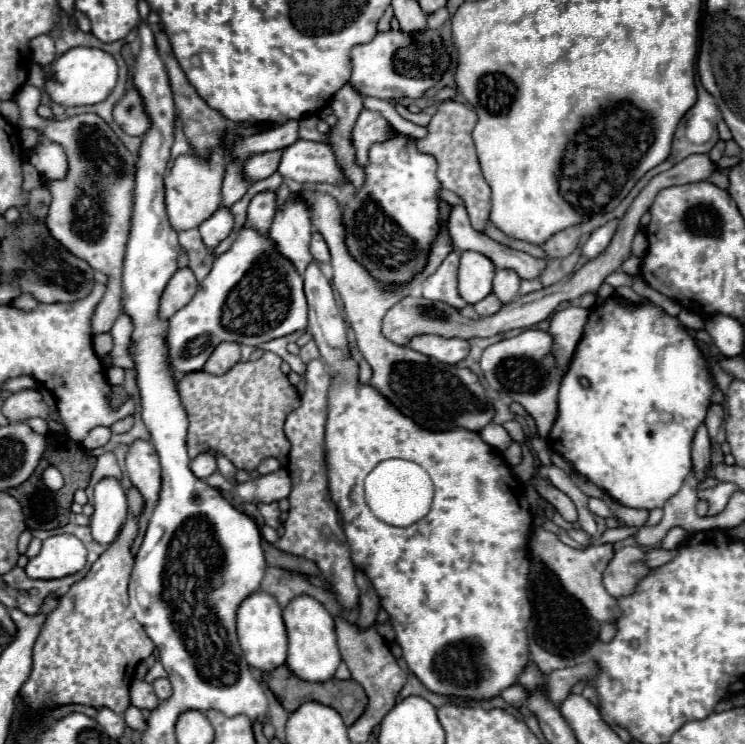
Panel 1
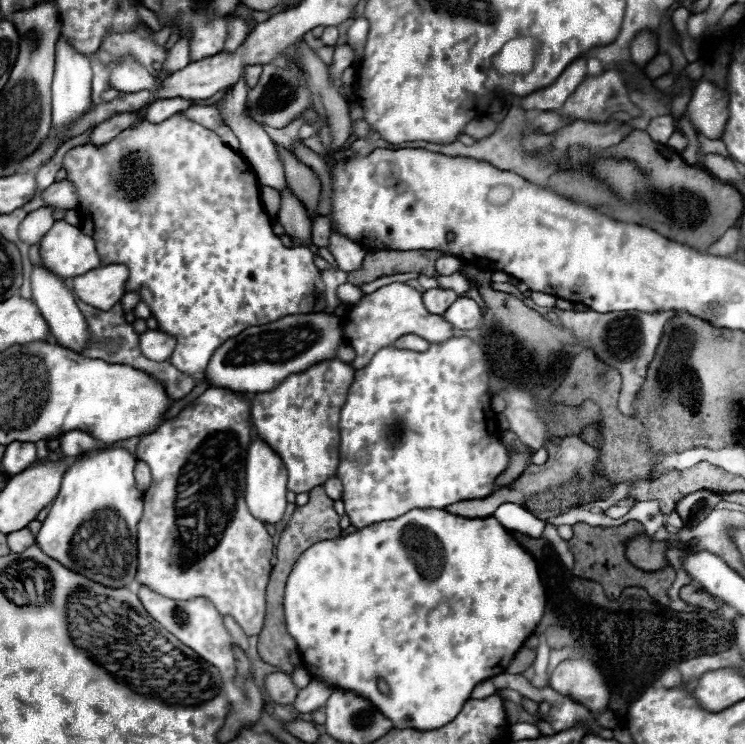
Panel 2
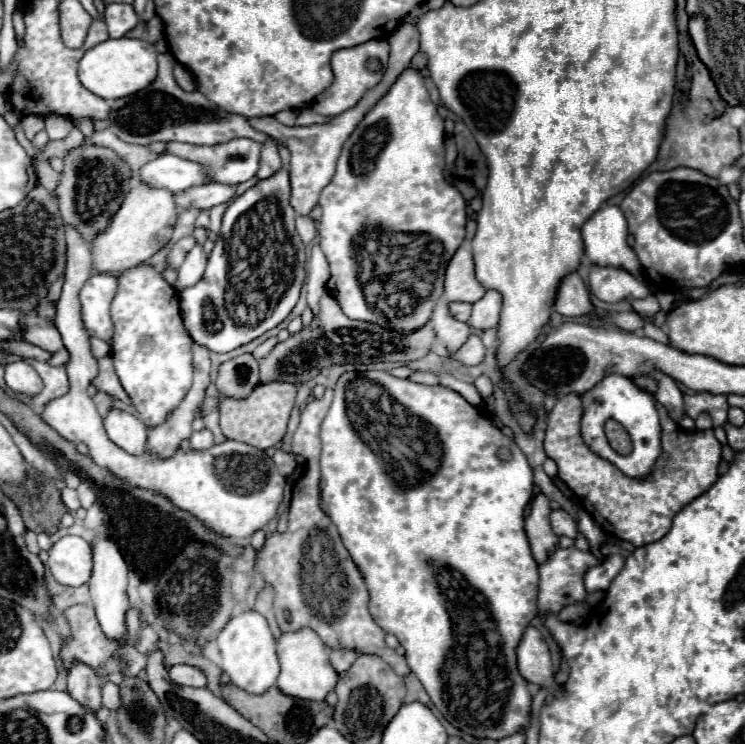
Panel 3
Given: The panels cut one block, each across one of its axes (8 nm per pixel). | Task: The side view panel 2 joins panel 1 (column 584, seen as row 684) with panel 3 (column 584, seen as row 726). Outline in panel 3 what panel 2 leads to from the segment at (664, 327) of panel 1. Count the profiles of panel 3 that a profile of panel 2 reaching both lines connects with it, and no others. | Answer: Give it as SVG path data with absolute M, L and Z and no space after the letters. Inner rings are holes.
M610 374L602 382L598 382L592 390L582 394L584 400L584 414L582 414L582 438L584 442L602 458L610 460L614 466L618 466L626 476L638 478L652 470L654 458L660 454L660 418L658 410L654 406L654 396L640 390L630 378L620 374ZM606 420L620 422L632 440L632 452L628 456L620 456L614 452L606 440L604 434L604 422Z

